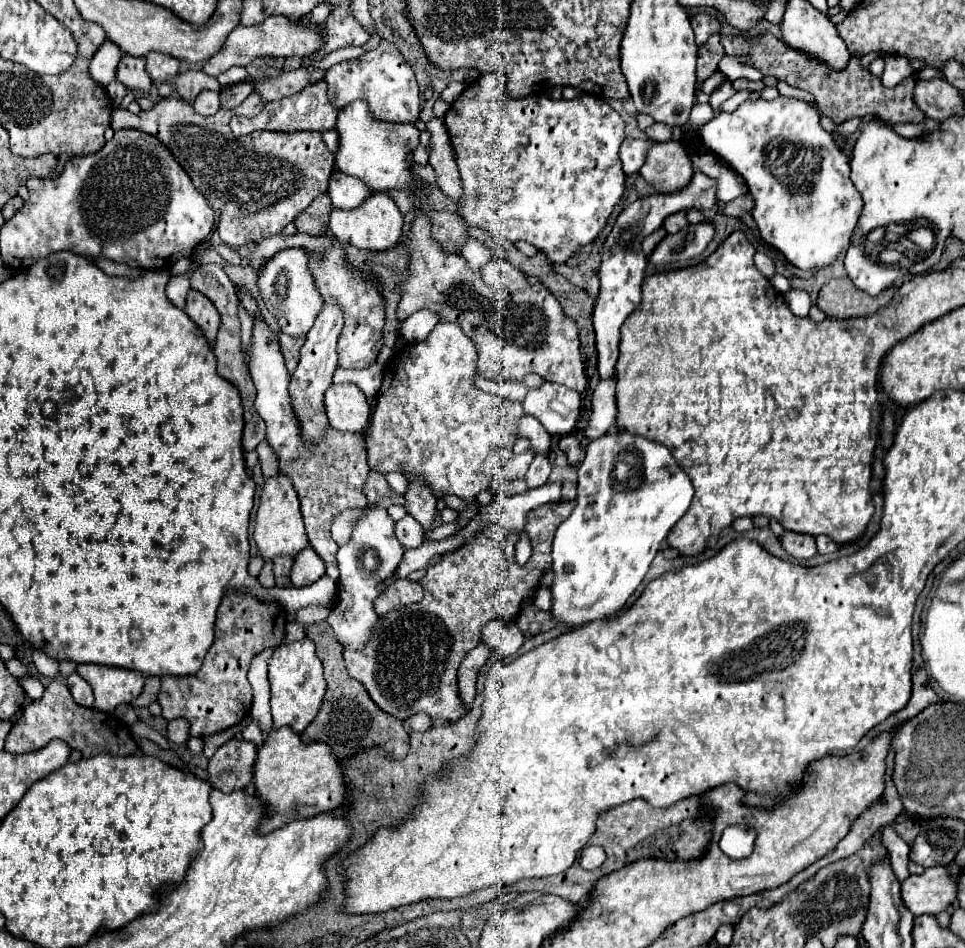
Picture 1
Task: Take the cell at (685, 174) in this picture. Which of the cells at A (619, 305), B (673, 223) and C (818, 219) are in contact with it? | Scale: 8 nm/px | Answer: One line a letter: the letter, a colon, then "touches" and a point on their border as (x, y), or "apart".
A: touches (680, 189)
B: apart
C: touches (678, 143)

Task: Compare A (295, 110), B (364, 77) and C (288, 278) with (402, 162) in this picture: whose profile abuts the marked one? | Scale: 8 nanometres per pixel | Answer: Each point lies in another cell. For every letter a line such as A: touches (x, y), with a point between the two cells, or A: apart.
A: touches (336, 119)
B: touches (373, 114)
C: apart

